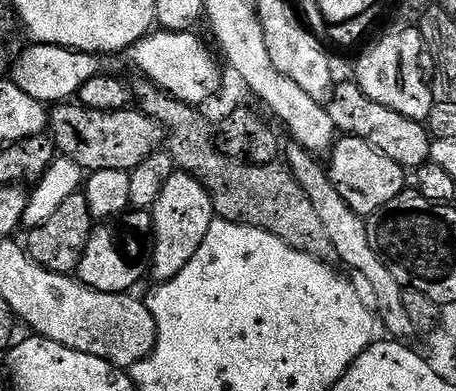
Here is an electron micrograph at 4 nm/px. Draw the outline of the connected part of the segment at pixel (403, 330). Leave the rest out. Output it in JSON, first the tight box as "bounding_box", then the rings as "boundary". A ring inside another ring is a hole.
{"bounding_box":[286,143,416,339],"boundary":[[[292,143],[289,146],[288,158],[286,158],[288,170],[294,175],[294,179],[298,179],[302,191],[306,191],[307,197],[310,198],[310,204],[314,206],[314,212],[318,214],[322,227],[326,227],[326,235],[330,235],[330,243],[334,243],[337,258],[341,262],[344,260],[352,273],[363,275],[374,286],[376,298],[378,298],[375,312],[378,314],[379,324],[383,328],[385,325],[392,332],[389,334],[393,338],[408,339],[404,337],[413,336],[416,333],[416,328],[414,323],[410,323],[410,315],[406,315],[406,303],[402,303],[405,288],[398,283],[398,279],[394,279],[394,275],[390,275],[386,263],[382,263],[379,255],[370,247],[367,220],[358,216],[348,206],[346,199],[342,199],[342,195],[338,195],[338,189],[330,183],[327,168],[321,162],[319,165],[316,162],[319,160],[313,154],[301,145]]]}

